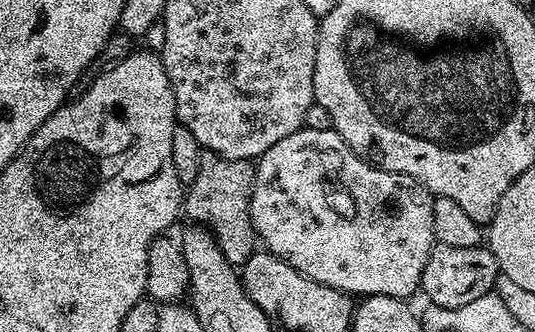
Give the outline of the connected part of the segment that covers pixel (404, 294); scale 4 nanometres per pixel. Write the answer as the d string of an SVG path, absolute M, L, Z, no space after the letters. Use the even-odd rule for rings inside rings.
M325 127L326 129L310 128L297 129L292 135L280 139L280 143L272 143L272 147L268 147L268 151L264 151L264 155L257 158L254 171L254 190L250 204L250 214L252 215L257 240L261 244L263 241L266 244L263 246L269 252L287 261L297 273L302 273L308 279L312 279L321 285L339 289L342 293L357 295L359 298L388 295L389 297L410 299L414 292L416 294L419 292L424 263L428 263L428 255L434 250L436 244L432 231L434 197L416 179L412 179L403 173L377 169L375 165L371 165L363 157L357 157L352 151L352 147L348 147L348 143L344 143L344 139L332 127Z

